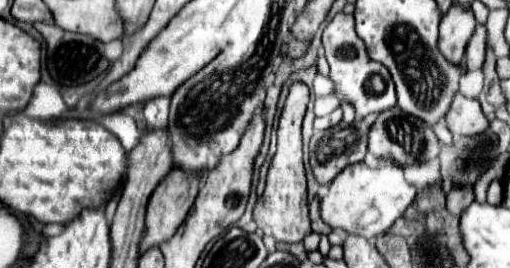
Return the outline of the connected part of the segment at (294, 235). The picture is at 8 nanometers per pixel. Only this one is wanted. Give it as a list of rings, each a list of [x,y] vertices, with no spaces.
[[[294,82],[286,98],[286,106],[278,124],[278,150],[268,170],[266,190],[254,206],[254,222],[264,236],[272,236],[276,242],[296,244],[312,232],[306,202],[306,174],[302,164],[302,118],[308,104],[308,88],[302,82]]]

